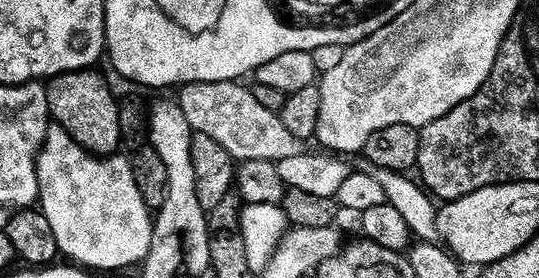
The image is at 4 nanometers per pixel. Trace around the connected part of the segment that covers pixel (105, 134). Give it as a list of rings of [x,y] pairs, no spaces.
[[[86,69],[78,71],[66,71],[63,75],[54,75],[48,80],[45,92],[49,102],[49,114],[60,126],[65,128],[68,135],[81,147],[102,157],[116,152],[121,143],[119,133],[119,113],[117,112],[118,96],[113,96],[111,88],[105,84],[103,76],[97,69]]]

